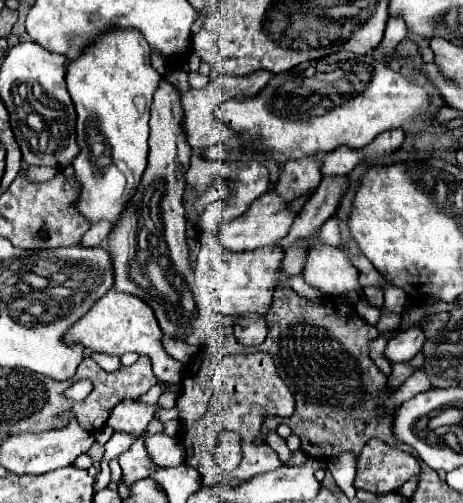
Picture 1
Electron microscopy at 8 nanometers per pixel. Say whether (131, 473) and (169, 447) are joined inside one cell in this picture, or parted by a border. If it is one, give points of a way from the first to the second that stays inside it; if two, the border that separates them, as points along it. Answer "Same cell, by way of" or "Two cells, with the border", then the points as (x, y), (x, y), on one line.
Two cells, with the border (144, 436), (144, 447), (147, 447), (148, 457), (152, 459), (152, 461), (156, 465), (159, 465), (160, 467)

